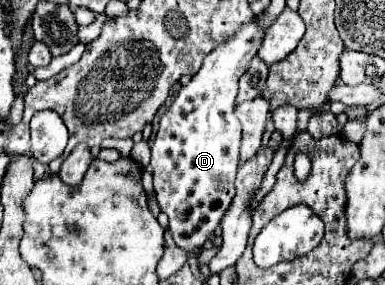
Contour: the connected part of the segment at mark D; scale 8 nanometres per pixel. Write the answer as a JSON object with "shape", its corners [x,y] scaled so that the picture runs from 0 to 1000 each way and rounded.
{"shape":[[[665,60],[649,88],[629,95],[603,137],[592,137],[587,158],[561,165],[525,221],[519,249],[494,277],[488,298],[468,312],[442,382],[416,418],[416,453],[400,481],[395,509],[395,621],[400,621],[400,677],[416,733],[442,768],[442,818],[468,874],[483,881],[483,895],[519,881],[525,860],[551,832],[556,804],[571,789],[577,754],[587,747],[587,726],[597,726],[613,656],[608,621],[623,572],[623,495],[629,495],[629,446],[623,425],[608,404],[613,382],[613,333],[618,333],[618,277],[644,242],[649,207],[665,193],[675,144],[686,116],[665,88]]]}

